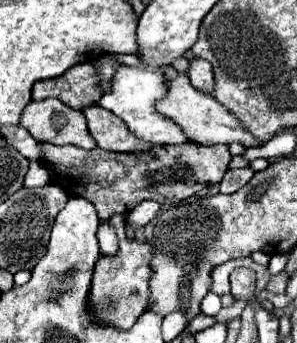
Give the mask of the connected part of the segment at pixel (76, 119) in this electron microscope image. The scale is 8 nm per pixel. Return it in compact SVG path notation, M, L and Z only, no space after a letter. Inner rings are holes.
M60 99L30 101L22 111L20 125L26 127L40 143L76 145L82 149L96 147L84 113L64 105Z

